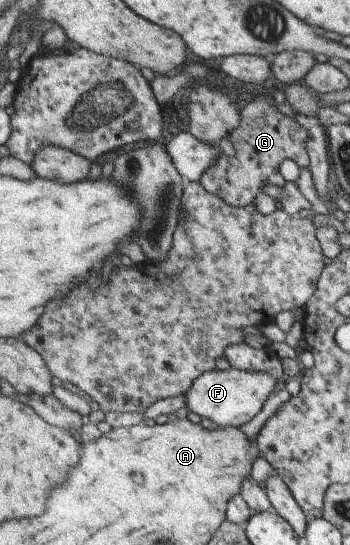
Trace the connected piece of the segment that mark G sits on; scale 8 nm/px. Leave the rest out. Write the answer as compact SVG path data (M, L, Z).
M266 85L267 97L258 96L244 104L240 112L241 125L229 135L236 150L235 155L233 157L220 155L200 179L207 191L222 197L233 207L252 208L255 197L263 191L265 185L285 187L287 181L281 175L281 163L285 159L291 159L299 168L309 168L310 135L295 118L279 111L272 97L276 88L274 85Z

